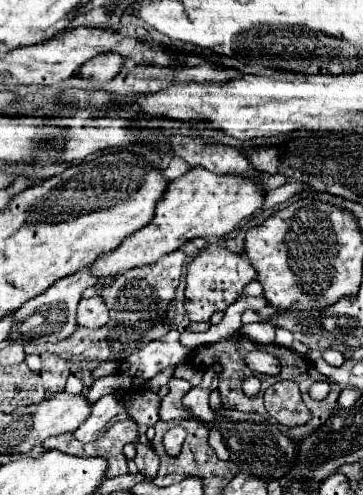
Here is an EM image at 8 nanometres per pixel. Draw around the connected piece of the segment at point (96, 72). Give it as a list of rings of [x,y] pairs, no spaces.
[[[101,54],[95,56],[93,60],[85,62],[81,70],[77,70],[77,76],[81,78],[97,78],[97,80],[111,80],[119,74],[123,66],[123,58],[119,54]]]

